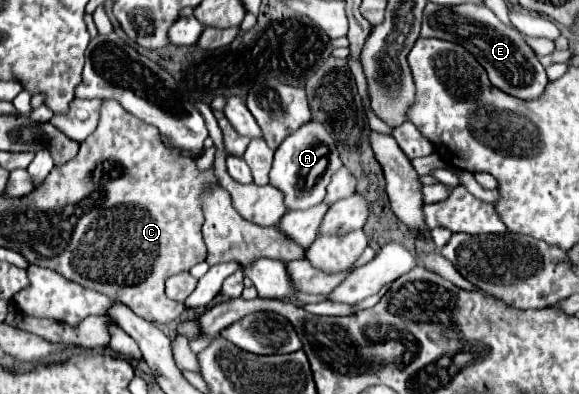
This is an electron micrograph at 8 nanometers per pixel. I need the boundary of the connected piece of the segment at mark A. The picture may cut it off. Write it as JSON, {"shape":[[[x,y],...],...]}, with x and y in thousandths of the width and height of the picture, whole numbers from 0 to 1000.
{"shape":[[[528,310],[508,340],[501,340],[473,386],[473,416],[466,431],[466,467],[491,487],[491,513],[497,533],[525,533],[560,508],[563,472],[573,442],[591,421],[577,350],[556,320],[556,310]]]}

